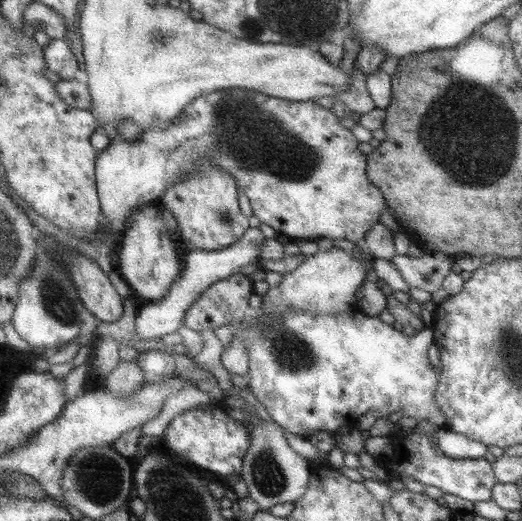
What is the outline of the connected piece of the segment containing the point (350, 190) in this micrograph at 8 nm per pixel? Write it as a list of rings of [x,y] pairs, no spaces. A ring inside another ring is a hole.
[[[242,87],[221,88],[217,91],[209,92],[205,95],[198,95],[191,103],[185,106],[176,118],[170,119],[166,126],[158,128],[145,129],[137,141],[126,141],[121,136],[115,137],[110,141],[109,146],[103,151],[97,151],[97,159],[95,161],[96,185],[98,186],[98,197],[100,201],[101,219],[98,232],[90,237],[79,237],[84,242],[106,242],[106,239],[111,236],[112,243],[117,246],[119,239],[121,239],[123,223],[143,205],[158,201],[158,199],[165,194],[167,189],[175,186],[177,182],[185,180],[187,176],[195,174],[195,160],[209,160],[213,162],[219,170],[223,170],[235,180],[237,188],[241,189],[243,193],[249,198],[251,208],[253,208],[254,215],[263,223],[270,225],[279,234],[285,234],[295,239],[314,240],[318,236],[324,236],[327,239],[348,239],[349,241],[362,242],[366,233],[373,227],[375,222],[379,222],[379,218],[383,210],[387,207],[385,197],[381,190],[367,177],[367,154],[359,151],[359,141],[353,135],[351,129],[341,124],[332,110],[326,107],[317,105],[312,100],[307,101],[291,101],[288,99],[281,99],[271,97],[270,95],[261,93],[260,91],[250,90]]]

